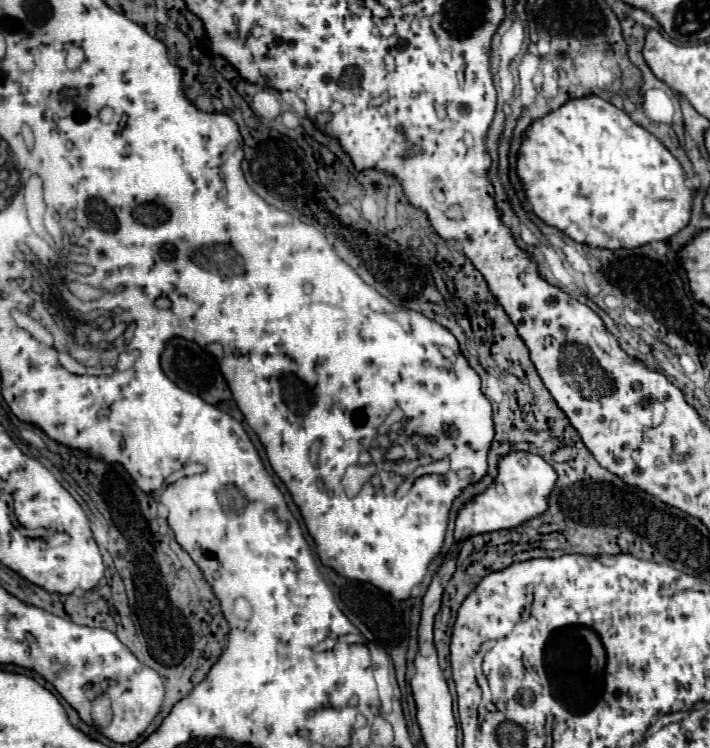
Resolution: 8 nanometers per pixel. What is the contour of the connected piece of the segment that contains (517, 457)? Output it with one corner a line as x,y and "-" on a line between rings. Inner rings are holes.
532,452
504,454
498,460
498,476
494,478
494,482
482,494
476,494
470,502
460,506
454,528
456,542
460,544
474,534
516,528
520,526
520,522
526,522
528,518
542,514
548,508
546,498
552,492
554,484
556,484
556,472
538,454

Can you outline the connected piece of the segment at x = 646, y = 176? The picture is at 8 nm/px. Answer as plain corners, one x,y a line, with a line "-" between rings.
596,94
568,100
560,108
534,120
526,132
516,158
516,174
534,214
568,238
592,248
638,248
652,240
666,240
690,220
692,190
684,184
680,162
664,144
632,122
628,114

